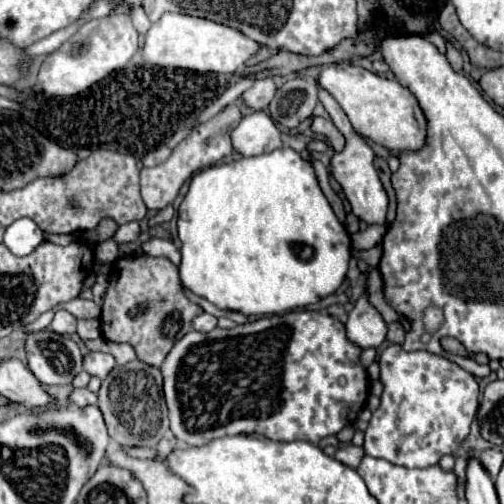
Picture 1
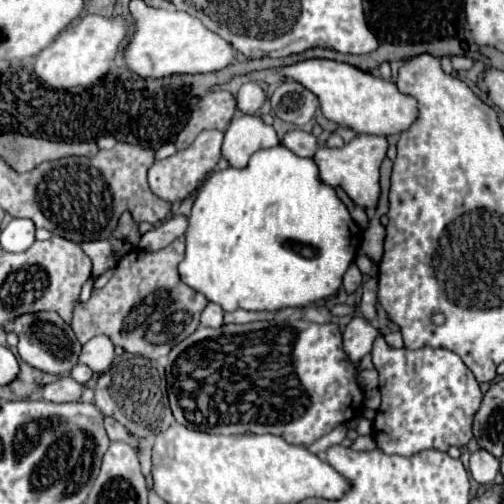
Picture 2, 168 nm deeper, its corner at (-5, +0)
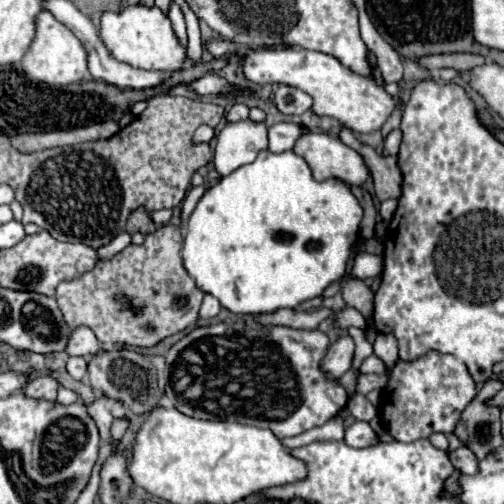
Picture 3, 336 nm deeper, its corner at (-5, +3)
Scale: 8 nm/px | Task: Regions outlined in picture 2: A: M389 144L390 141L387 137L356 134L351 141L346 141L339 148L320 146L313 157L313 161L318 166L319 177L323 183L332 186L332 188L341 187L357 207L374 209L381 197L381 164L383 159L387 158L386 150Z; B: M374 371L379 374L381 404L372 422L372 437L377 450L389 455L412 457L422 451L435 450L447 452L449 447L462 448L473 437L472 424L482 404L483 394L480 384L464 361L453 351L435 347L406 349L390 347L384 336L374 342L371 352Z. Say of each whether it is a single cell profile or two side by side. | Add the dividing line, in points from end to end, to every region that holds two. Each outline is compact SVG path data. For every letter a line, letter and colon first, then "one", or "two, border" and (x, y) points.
A: one
B: one

